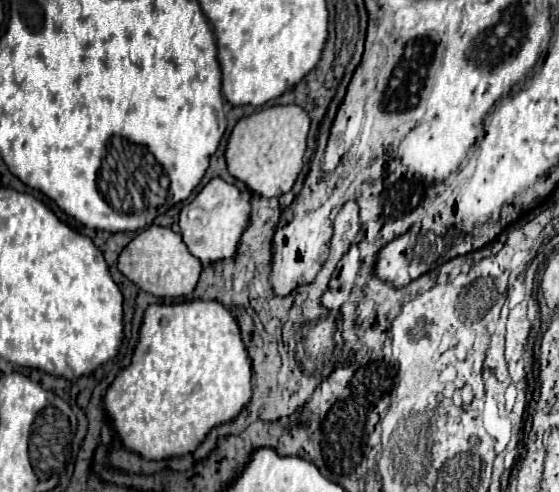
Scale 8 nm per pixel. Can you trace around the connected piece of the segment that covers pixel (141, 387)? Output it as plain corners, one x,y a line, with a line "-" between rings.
219,301
155,303
145,309
131,363
107,387
103,403
123,445
145,459
195,451
205,435
239,415
251,399
251,361
235,317

